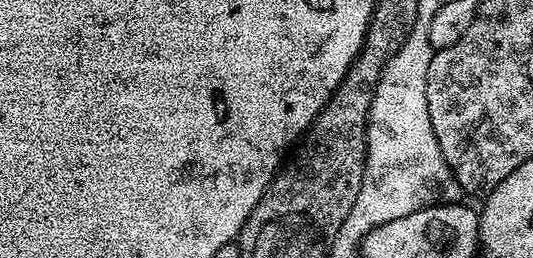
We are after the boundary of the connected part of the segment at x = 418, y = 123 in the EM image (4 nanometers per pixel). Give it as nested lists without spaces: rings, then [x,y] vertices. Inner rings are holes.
[[[418,20],[413,31],[403,40],[403,48],[387,60],[371,100],[369,119],[367,120],[367,140],[377,136],[377,226],[387,224],[387,220],[399,220],[411,212],[426,205],[425,193],[432,182],[446,177],[447,167],[439,140],[435,140],[435,128],[431,128],[431,116],[427,112],[427,68],[431,68],[434,48],[429,39],[429,28],[424,21]]]

